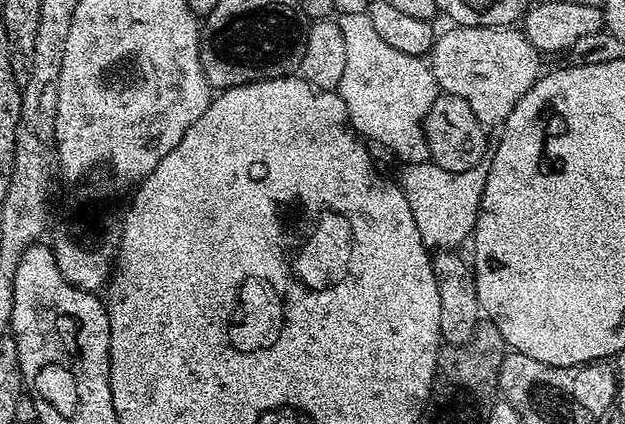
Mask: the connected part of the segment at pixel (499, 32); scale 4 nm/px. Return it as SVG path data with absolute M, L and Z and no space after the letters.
M515 27L450 28L434 38L429 50L429 64L438 88L444 94L463 97L483 125L503 123L540 76L538 52L524 32Z

